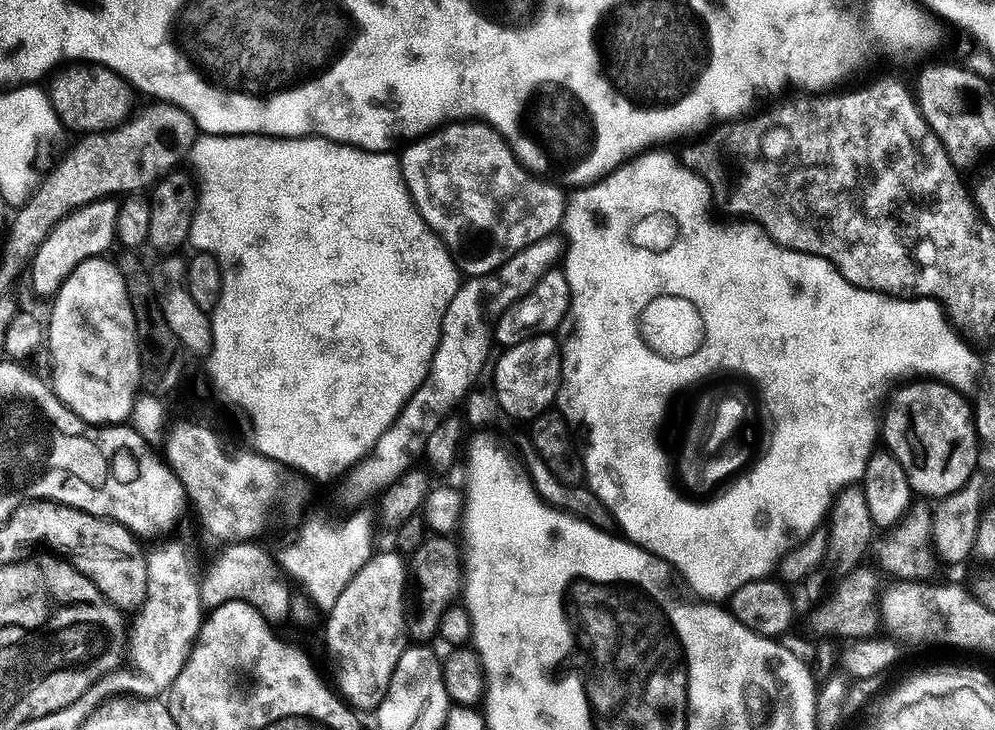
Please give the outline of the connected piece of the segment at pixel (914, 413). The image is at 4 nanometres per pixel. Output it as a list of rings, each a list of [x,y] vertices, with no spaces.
[[[931,378],[901,383],[887,397],[882,408],[882,444],[901,464],[913,493],[943,498],[957,492],[977,471],[978,424],[968,403],[969,397]]]

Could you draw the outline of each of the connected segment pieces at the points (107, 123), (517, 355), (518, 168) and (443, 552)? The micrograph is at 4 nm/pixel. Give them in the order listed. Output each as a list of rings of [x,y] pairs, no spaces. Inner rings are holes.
[[[72,62],[61,67],[51,80],[52,88],[49,87],[47,93],[52,100],[56,116],[65,129],[73,128],[76,134],[107,132],[109,129],[117,128],[129,119],[133,111],[132,85],[117,72],[111,72],[100,64]]]
[[[537,334],[503,349],[496,357],[494,390],[505,417],[531,422],[556,403],[562,378],[560,340],[552,334]]]
[[[479,118],[449,122],[445,124],[444,127],[437,128],[436,131],[429,132],[426,136],[421,136],[419,140],[411,141],[403,151],[404,150],[405,152],[402,154],[399,153],[398,156],[400,169],[404,175],[404,185],[408,187],[408,193],[411,194],[412,200],[416,204],[416,209],[420,211],[424,221],[436,231],[436,235],[439,236],[440,241],[447,246],[448,251],[455,254],[454,259],[465,277],[484,276],[488,272],[493,272],[494,269],[502,267],[510,258],[514,258],[514,254],[526,250],[526,246],[530,246],[534,242],[538,242],[547,236],[553,235],[553,233],[561,227],[563,214],[566,211],[565,189],[561,187],[559,183],[545,178],[543,175],[533,174],[529,171],[529,169],[521,163],[520,157],[514,153],[513,148],[508,144],[503,133],[501,133],[499,129],[492,127],[492,125],[485,124],[484,121]]]
[[[448,534],[429,535],[428,539],[422,542],[422,546],[418,546],[418,550],[411,553],[410,576],[414,581],[414,592],[416,588],[416,608],[414,604],[414,615],[410,620],[410,636],[413,641],[431,641],[428,639],[437,635],[442,622],[442,614],[446,614],[446,610],[453,607],[461,595],[462,585],[466,579],[466,568],[462,563],[462,548],[460,552],[459,546],[452,539],[453,537]]]

